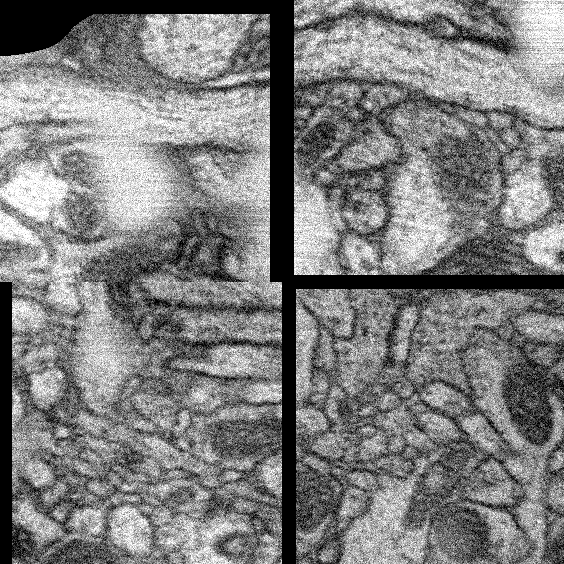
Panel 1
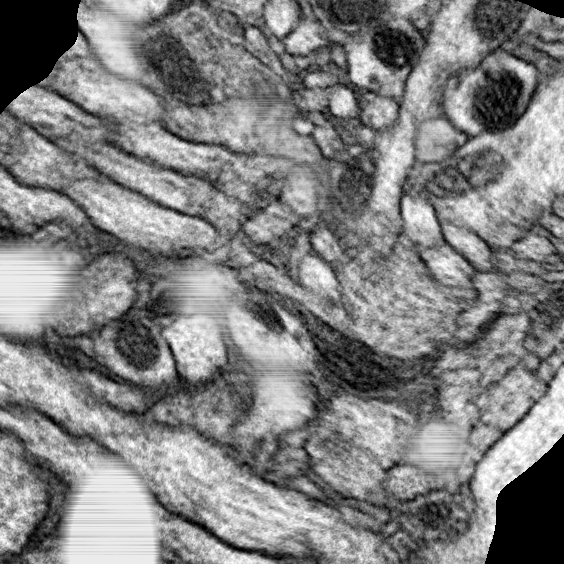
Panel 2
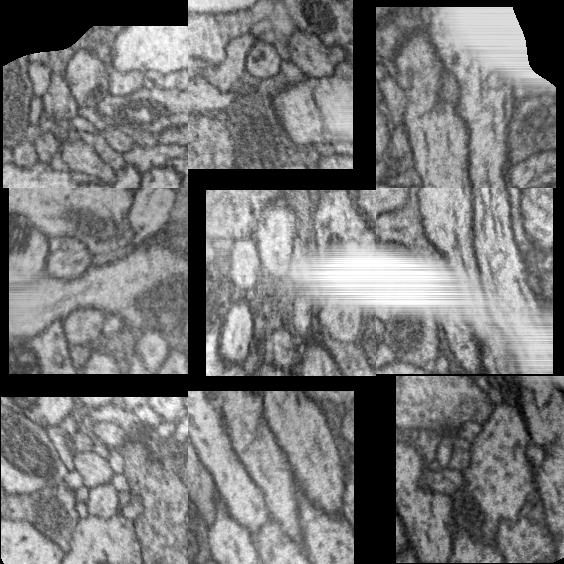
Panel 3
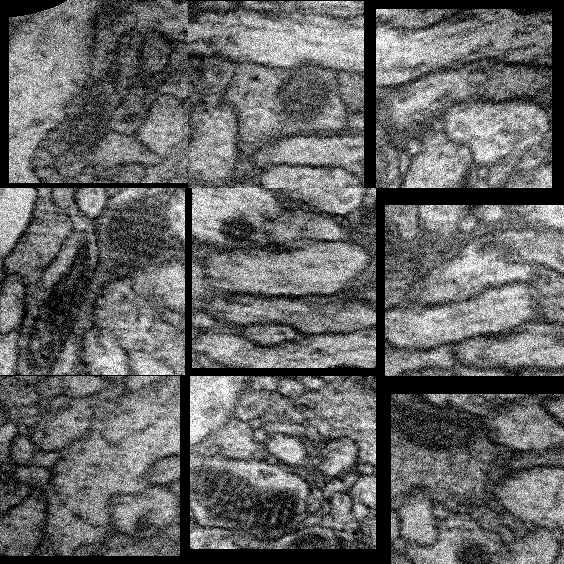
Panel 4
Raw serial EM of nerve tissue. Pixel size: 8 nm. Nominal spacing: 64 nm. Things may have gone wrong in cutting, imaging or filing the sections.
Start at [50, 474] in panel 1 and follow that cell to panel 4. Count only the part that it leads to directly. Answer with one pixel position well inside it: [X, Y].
[288, 449]

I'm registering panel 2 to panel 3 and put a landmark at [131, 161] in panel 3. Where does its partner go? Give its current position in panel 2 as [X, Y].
[502, 279]

